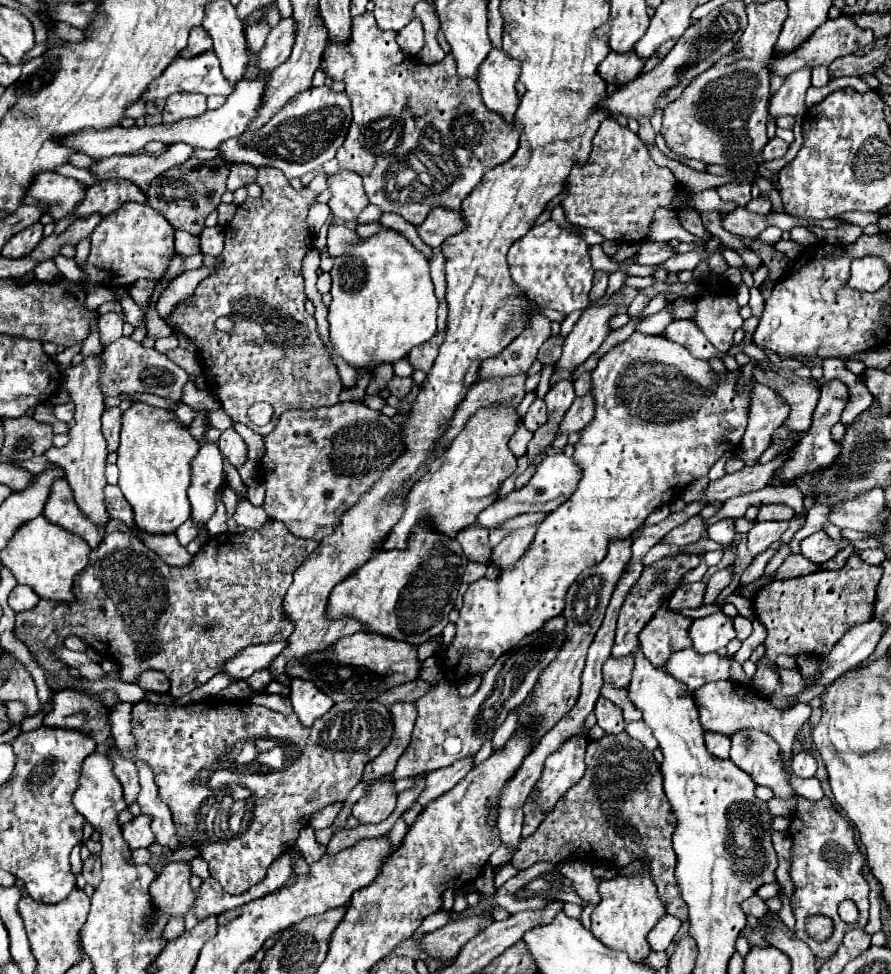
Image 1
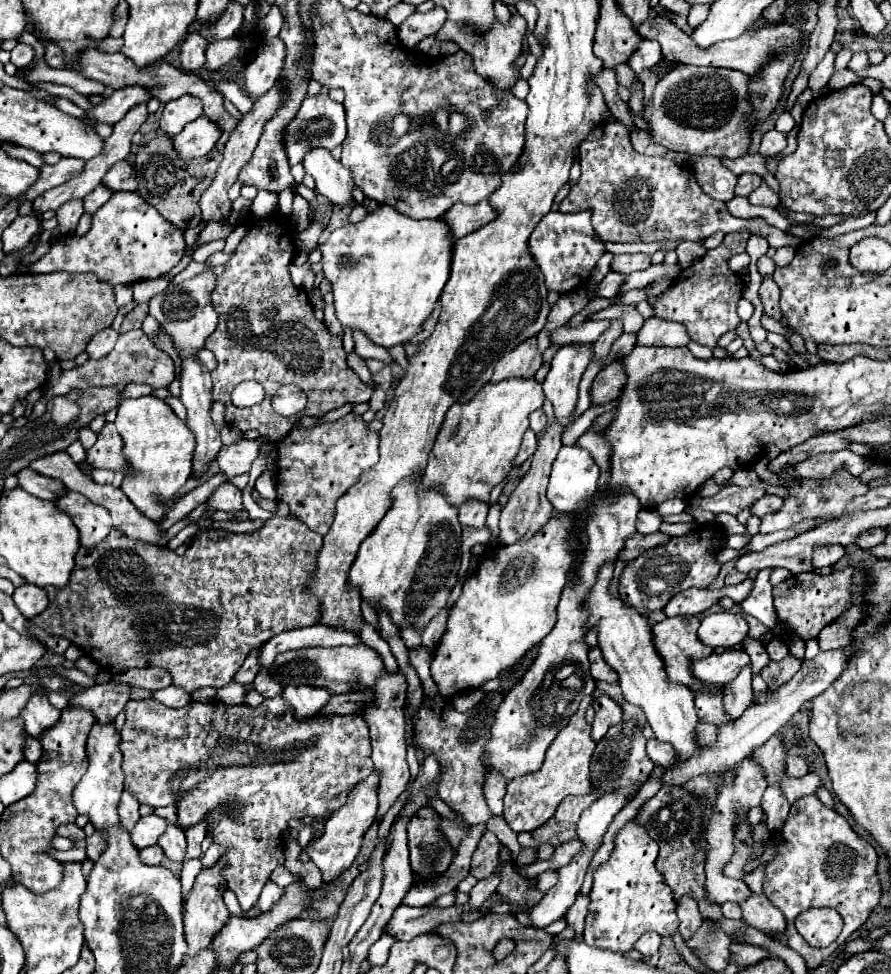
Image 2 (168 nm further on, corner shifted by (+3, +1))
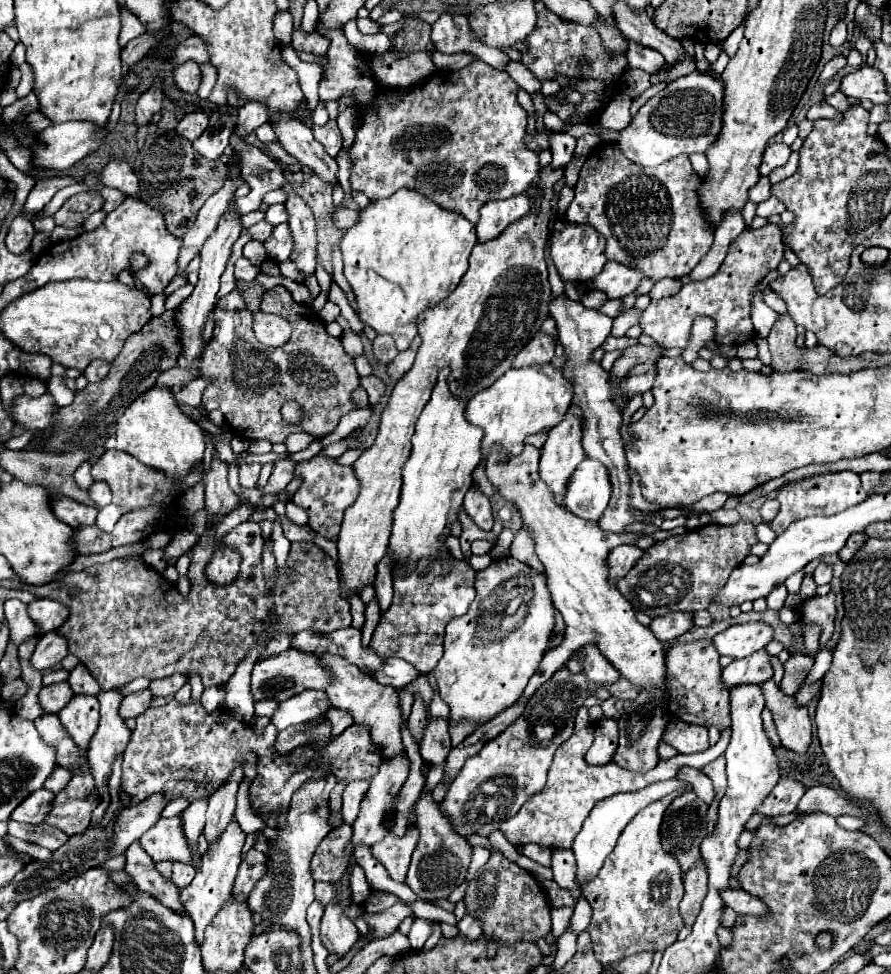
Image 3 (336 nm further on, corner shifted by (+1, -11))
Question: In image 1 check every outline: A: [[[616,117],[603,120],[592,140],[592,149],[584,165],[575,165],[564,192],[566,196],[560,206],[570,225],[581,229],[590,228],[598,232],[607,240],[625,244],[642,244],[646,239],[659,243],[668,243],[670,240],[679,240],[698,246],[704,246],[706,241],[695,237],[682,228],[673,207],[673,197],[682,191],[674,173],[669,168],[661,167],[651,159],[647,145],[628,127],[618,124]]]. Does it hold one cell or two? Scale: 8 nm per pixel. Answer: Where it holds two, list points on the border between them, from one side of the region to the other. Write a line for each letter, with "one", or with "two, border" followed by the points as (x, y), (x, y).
A: two, border (673, 210), (660, 207), (655, 212), (647, 235), (648, 238)

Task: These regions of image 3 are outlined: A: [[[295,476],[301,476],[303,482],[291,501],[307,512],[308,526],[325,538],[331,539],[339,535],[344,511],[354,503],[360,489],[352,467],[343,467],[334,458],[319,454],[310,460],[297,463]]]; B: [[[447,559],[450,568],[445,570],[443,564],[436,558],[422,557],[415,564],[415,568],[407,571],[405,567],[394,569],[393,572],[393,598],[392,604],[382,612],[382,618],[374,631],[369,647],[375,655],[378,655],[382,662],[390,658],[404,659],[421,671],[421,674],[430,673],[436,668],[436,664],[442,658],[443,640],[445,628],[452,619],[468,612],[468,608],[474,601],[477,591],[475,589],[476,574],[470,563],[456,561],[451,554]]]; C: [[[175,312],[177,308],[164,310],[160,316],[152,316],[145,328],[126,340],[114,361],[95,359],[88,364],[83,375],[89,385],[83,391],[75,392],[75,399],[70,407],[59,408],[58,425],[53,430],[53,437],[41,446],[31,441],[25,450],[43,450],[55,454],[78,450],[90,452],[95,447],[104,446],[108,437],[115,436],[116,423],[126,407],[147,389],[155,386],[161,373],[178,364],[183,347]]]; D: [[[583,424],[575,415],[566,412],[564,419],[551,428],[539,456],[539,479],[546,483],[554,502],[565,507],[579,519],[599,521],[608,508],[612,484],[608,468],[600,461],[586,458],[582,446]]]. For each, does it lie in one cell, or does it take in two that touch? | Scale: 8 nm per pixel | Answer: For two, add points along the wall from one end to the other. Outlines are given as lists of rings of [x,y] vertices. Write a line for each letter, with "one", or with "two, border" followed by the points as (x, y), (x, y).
A: one
B: one
C: two, border (111, 362), (107, 374), (98, 382), (89, 384)
D: two, border (585, 457), (577, 465), (567, 482), (564, 498), (566, 507)

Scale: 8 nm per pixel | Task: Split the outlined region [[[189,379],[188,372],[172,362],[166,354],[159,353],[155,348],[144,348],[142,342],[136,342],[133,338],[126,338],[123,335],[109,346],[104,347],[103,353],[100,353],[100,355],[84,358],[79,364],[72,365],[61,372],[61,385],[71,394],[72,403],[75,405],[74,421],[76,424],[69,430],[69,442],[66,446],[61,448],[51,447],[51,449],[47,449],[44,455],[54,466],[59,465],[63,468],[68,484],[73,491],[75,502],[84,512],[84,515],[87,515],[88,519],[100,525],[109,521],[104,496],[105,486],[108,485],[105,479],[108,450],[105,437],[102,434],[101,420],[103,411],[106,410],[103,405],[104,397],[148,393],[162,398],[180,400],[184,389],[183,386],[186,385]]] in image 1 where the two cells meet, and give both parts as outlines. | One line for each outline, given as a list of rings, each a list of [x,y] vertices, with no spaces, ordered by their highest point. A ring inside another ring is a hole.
[[[121,335],[100,353],[99,389],[103,397],[148,393],[180,400],[183,386],[189,379],[188,372],[172,362],[166,354],[159,353],[155,348],[144,348],[142,342],[136,342],[131,337]]]
[[[100,355],[89,356],[82,362],[72,365],[61,372],[61,385],[71,394],[75,405],[75,425],[70,428],[69,442],[61,448],[51,447],[44,453],[54,466],[59,465],[65,471],[66,479],[73,491],[77,506],[96,524],[109,521],[105,506],[104,489],[108,485],[105,479],[107,443],[102,434],[102,414],[105,411],[104,397],[99,389]]]

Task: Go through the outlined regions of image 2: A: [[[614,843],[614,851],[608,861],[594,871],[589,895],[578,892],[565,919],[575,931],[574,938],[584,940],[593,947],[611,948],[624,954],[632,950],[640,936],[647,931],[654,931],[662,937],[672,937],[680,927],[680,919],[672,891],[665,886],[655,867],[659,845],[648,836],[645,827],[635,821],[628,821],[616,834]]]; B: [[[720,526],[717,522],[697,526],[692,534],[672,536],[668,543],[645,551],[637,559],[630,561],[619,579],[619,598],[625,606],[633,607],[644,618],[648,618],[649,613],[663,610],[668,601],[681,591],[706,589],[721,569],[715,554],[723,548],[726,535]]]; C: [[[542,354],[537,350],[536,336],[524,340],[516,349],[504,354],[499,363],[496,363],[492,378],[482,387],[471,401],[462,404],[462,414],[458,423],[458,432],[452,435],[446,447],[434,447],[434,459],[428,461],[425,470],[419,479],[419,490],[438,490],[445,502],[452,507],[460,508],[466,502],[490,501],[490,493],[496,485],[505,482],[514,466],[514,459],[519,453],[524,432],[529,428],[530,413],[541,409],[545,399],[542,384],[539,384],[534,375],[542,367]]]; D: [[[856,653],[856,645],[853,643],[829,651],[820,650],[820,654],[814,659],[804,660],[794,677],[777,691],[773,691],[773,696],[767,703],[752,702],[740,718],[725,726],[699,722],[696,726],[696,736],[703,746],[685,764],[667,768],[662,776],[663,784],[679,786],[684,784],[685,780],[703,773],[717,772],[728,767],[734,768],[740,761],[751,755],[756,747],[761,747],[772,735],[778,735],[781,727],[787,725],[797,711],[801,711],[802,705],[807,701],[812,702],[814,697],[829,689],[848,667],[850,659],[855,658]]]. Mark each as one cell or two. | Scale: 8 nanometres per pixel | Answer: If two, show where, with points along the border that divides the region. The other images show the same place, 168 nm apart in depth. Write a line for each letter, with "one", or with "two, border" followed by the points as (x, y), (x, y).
A: two, border (589, 895), (589, 904), (582, 929), (583, 939)
B: one
C: two, border (533, 378), (512, 376), (489, 383)
D: two, border (718, 726), (714, 744), (703, 746)

